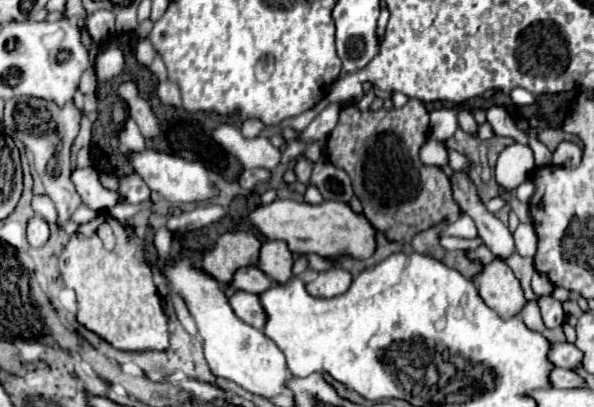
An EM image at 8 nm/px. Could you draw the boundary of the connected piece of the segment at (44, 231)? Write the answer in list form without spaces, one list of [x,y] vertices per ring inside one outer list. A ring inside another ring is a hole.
[[[32,216],[28,220],[28,242],[32,246],[42,246],[50,236],[50,228],[48,228],[48,222],[42,220],[40,216]]]

